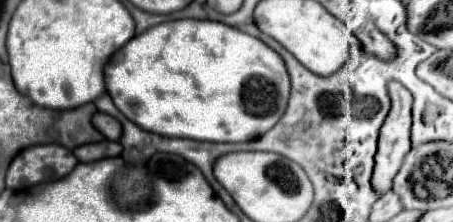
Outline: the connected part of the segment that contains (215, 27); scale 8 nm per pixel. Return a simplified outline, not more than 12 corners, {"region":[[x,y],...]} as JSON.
{"region":[[213,20],[133,36],[105,70],[147,132],[247,142],[289,74]]}

